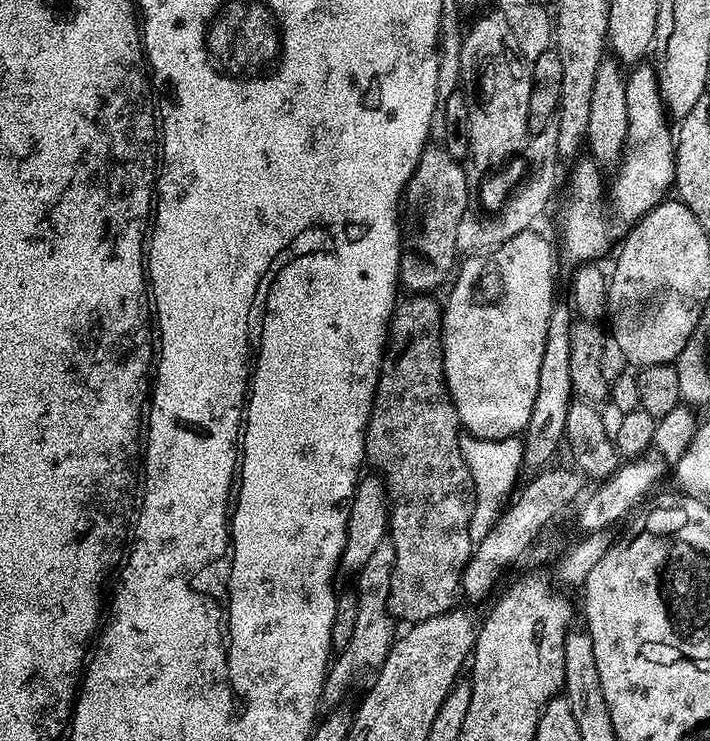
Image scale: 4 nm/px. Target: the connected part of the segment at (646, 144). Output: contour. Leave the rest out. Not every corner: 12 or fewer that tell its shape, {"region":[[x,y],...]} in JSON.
{"region":[[658,72],[626,76],[628,143],[612,208],[641,220],[676,182]]}

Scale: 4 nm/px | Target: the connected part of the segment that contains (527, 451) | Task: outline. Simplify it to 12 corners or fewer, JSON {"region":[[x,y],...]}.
{"region":[[574,312],[550,314],[538,394],[522,433],[524,462],[543,469],[565,443]]}

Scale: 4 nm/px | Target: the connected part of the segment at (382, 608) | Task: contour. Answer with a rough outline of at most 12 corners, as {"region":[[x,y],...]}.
{"region":[[384,539],[357,573],[349,645],[331,663],[321,701],[337,704],[396,639],[388,614],[394,546]]}

